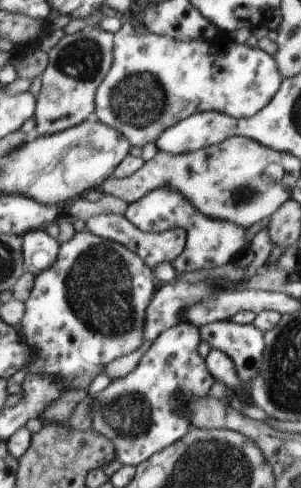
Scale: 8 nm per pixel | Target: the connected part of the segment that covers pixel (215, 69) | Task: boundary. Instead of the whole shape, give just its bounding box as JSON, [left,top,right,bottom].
[94,17,283,147]

